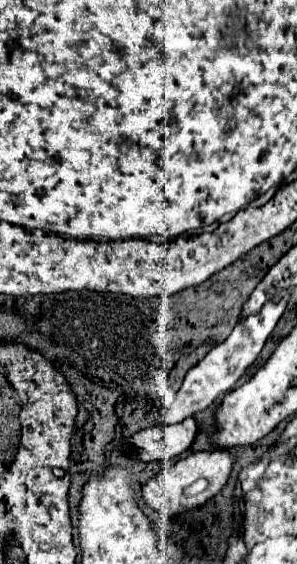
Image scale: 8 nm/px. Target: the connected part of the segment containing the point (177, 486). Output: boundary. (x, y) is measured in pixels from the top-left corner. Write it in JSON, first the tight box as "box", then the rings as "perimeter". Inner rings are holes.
{"box":[141,451,233,517],"perimeter":[[[203,451],[203,453],[191,453],[187,455],[185,459],[177,461],[171,469],[151,477],[143,487],[141,487],[141,497],[145,501],[147,507],[155,509],[161,517],[175,517],[175,515],[181,515],[183,511],[189,511],[193,507],[199,507],[203,505],[207,499],[211,499],[215,493],[221,491],[221,487],[227,483],[229,479],[229,473],[231,473],[231,467],[233,467],[233,457],[229,455],[229,451]],[[199,477],[205,477],[209,487],[195,495],[195,497],[183,497],[183,487],[191,485],[193,481],[197,481]]]}

